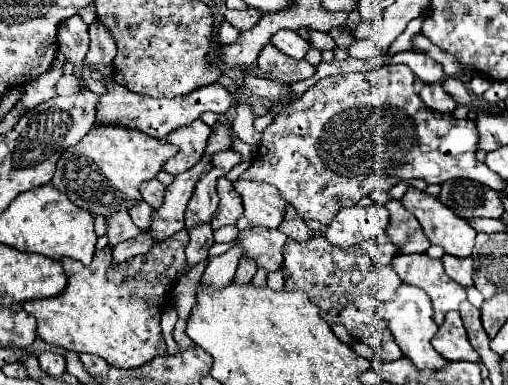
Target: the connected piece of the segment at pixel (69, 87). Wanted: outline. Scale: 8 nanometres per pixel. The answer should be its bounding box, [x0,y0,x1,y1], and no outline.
[55,75,81,95]

